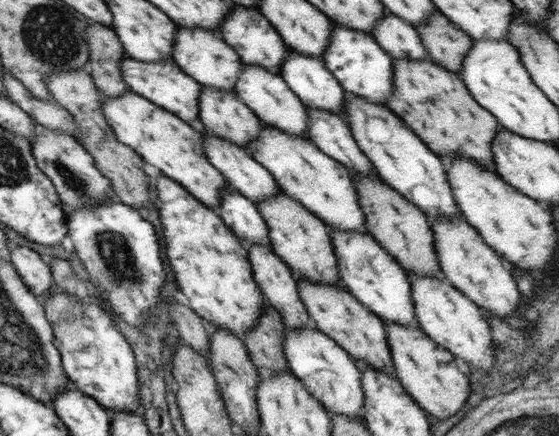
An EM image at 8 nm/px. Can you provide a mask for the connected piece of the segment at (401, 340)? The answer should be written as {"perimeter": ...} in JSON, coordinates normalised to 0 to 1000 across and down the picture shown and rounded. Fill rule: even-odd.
{"perimeter":[[[705,739],[687,741],[691,778],[699,807],[699,823],[708,846],[710,867],[737,917],[760,940],[771,963],[776,959],[803,961],[826,931],[837,931],[844,894],[839,878],[839,858],[819,830],[818,821],[798,798],[791,798],[748,752],[712,748]]]}

